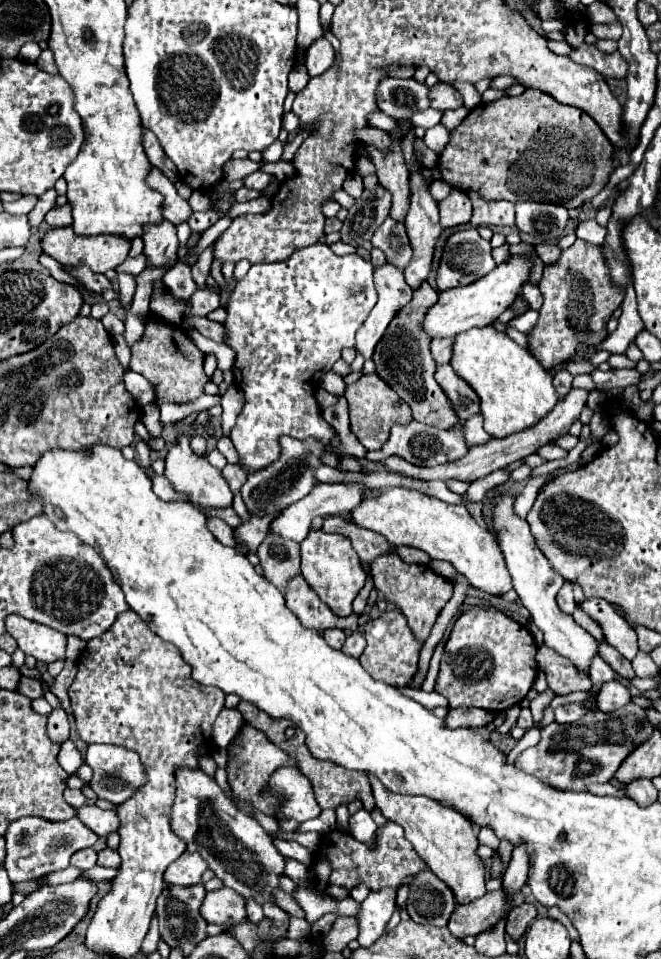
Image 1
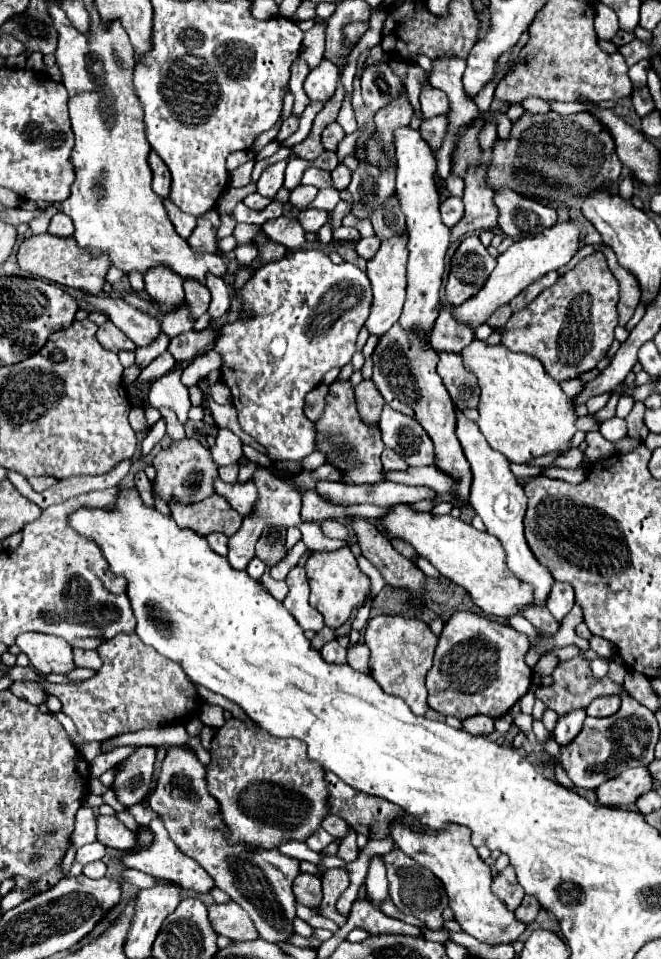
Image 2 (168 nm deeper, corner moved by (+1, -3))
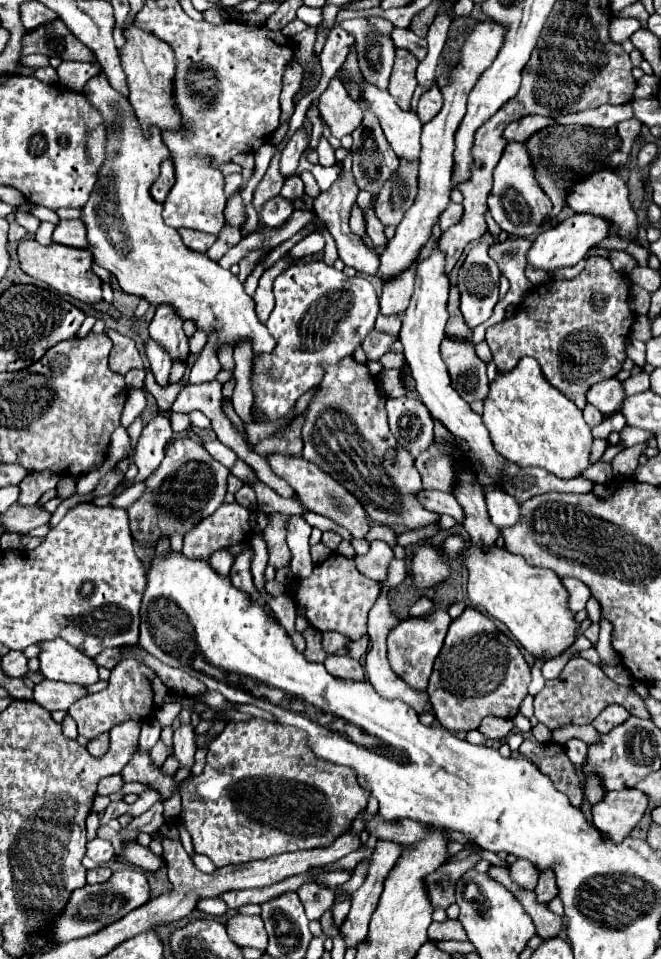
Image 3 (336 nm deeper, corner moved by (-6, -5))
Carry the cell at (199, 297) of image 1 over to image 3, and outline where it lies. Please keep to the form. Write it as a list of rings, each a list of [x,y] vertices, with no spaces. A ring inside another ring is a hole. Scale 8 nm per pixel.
[[[196,331],[192,337],[190,337],[190,353],[192,355],[198,355],[206,345],[206,335],[204,331]]]

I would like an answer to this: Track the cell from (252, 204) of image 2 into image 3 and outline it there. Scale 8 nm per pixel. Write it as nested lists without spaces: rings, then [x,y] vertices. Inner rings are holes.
[[[280,195],[268,199],[264,205],[262,205],[262,221],[268,225],[268,227],[278,227],[282,225],[294,211],[294,205],[290,199],[284,199]]]

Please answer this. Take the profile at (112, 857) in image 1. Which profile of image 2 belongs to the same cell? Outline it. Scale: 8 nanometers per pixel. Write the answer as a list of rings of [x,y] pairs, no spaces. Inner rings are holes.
[[[95,861],[95,863],[89,863],[83,867],[83,875],[91,877],[91,879],[101,879],[105,875],[105,871],[107,871],[107,867],[103,861]]]

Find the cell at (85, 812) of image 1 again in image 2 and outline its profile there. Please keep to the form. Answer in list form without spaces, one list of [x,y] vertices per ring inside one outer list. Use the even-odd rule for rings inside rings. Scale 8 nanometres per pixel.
[[[97,817],[97,841],[101,841],[105,847],[119,851],[135,849],[133,833],[117,817]]]

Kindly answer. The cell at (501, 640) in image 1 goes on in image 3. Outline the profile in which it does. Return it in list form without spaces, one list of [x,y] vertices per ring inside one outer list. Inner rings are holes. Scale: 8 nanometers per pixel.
[[[466,607],[464,613],[458,619],[454,619],[448,627],[444,647],[434,663],[434,671],[428,685],[428,697],[434,707],[436,719],[442,727],[450,731],[470,731],[478,729],[480,721],[488,715],[512,719],[518,713],[522,699],[528,695],[528,685],[530,685],[530,665],[524,659],[520,647],[504,631],[500,631],[496,623],[490,621],[486,615],[482,615],[472,607]]]

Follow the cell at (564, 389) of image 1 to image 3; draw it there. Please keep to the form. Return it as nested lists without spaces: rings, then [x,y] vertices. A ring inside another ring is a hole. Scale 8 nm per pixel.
[[[604,379],[592,385],[586,393],[586,401],[598,407],[602,413],[618,411],[624,401],[624,389],[618,379]]]

